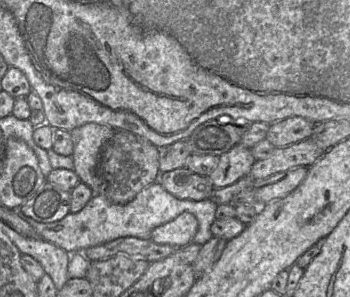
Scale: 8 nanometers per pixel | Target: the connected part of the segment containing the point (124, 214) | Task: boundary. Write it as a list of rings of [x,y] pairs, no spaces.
[[[157,181],[142,189],[132,201],[124,205],[113,204],[104,195],[93,195],[81,211],[70,212],[63,219],[52,223],[40,223],[24,215],[20,210],[17,212],[36,230],[41,239],[69,253],[85,250],[117,238],[151,239],[151,233],[156,227],[174,220],[183,212],[189,212],[196,217],[198,229],[192,243],[203,245],[213,237],[211,225],[216,220],[217,206],[208,199],[202,201],[178,199]]]

